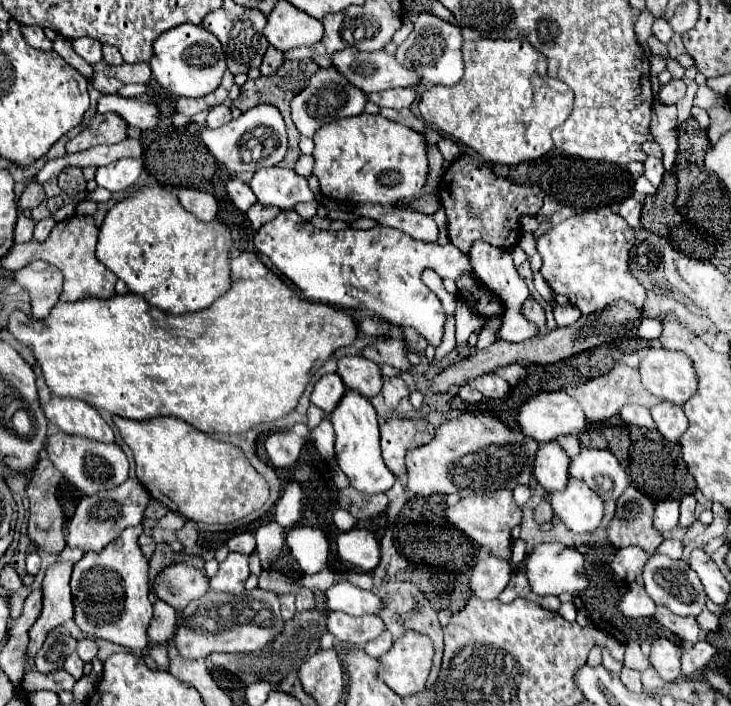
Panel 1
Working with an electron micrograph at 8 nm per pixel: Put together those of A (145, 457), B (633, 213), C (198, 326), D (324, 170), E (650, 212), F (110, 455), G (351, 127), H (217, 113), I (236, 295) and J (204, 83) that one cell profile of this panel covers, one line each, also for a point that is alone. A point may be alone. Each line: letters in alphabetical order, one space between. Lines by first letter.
A
B
C I
D G
E
F
H
J

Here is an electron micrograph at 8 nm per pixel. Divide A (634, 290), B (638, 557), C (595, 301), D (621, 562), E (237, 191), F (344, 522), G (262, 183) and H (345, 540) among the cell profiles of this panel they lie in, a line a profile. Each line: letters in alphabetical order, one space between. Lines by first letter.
A C
B D
E
F
G
H

